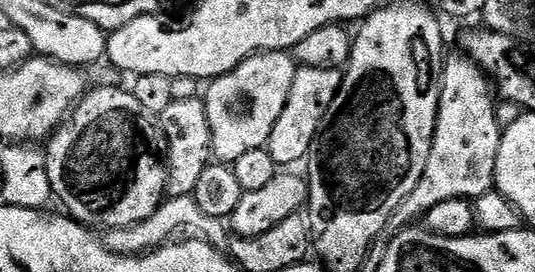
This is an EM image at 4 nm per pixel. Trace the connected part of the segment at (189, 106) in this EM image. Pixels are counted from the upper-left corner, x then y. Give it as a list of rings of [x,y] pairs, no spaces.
[[[200,96],[173,101],[159,115],[159,128],[167,146],[167,193],[169,197],[188,197],[193,194],[205,168],[211,164],[213,144],[207,111]]]

